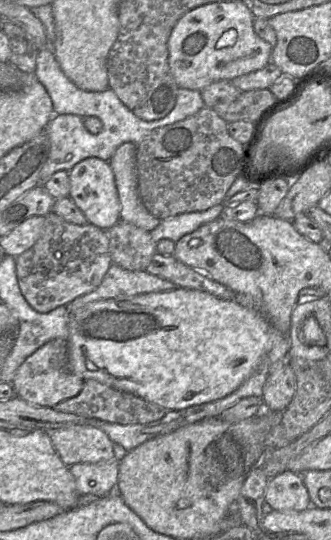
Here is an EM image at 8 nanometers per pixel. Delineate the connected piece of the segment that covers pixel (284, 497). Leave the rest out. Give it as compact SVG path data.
M284 470L269 479L265 502L277 511L303 511L311 506L302 475L290 470Z

